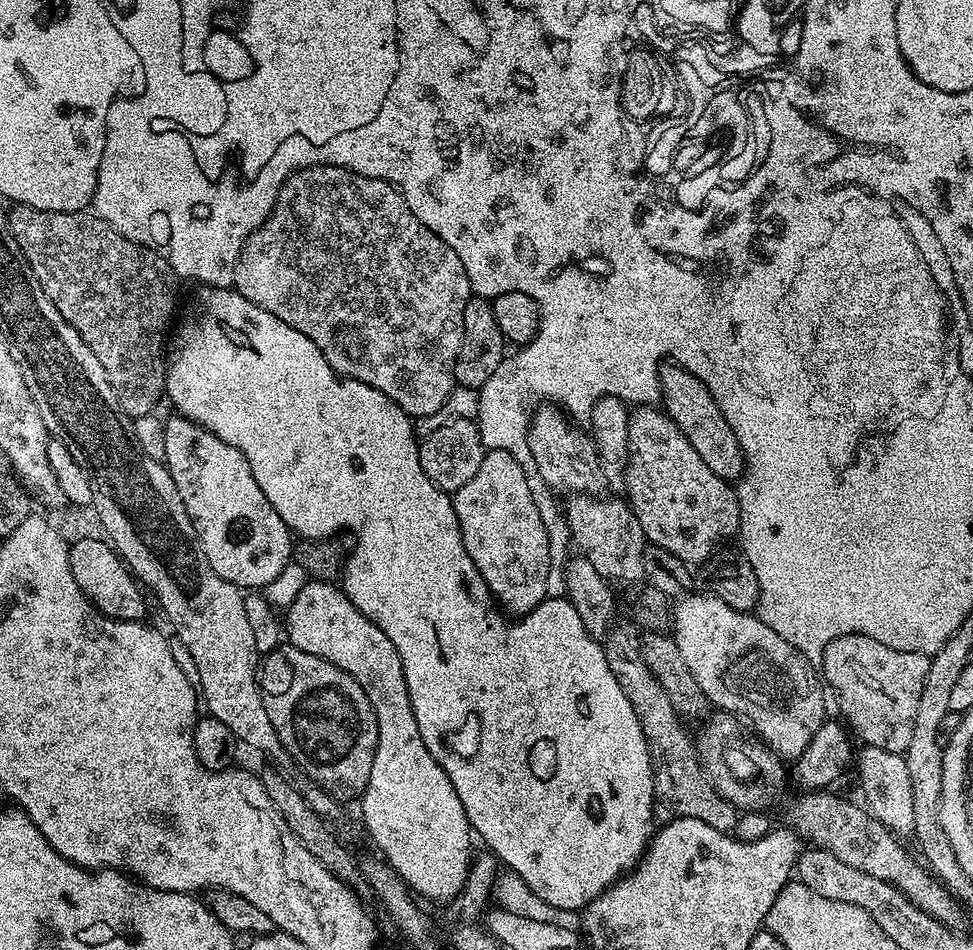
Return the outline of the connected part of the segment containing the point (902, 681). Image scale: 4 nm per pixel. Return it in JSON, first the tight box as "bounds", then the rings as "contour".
{"bounds":[822,634,929,754],"contour":[[[846,634],[842,638],[834,638],[834,642],[826,646],[822,676],[827,687],[831,691],[833,688],[840,699],[843,719],[856,736],[858,734],[864,739],[867,747],[902,754],[906,746],[910,746],[910,734],[914,734],[914,717],[918,715],[928,661],[929,657],[922,652],[894,650],[890,646],[882,646],[882,642],[874,642],[874,638]]]}

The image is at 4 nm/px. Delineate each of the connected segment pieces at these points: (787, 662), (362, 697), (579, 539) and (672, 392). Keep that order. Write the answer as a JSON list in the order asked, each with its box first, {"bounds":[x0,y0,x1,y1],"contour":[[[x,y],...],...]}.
[{"bounds":[672,594,826,762],"contour":[[[689,594],[677,599],[672,614],[674,639],[678,650],[682,650],[682,659],[686,661],[686,666],[690,666],[690,674],[694,674],[694,682],[698,682],[702,694],[706,694],[713,709],[739,718],[749,729],[752,727],[751,731],[777,756],[788,762],[795,761],[826,721],[826,688],[822,683],[821,673],[817,669],[815,672],[812,669],[815,667],[802,653],[794,650],[790,642],[774,634],[774,630],[770,630],[770,626],[766,626],[759,615],[734,610],[711,594],[696,595]]]},{"bounds":[258,646,378,798],"contour":[[[281,646],[267,653],[258,679],[266,714],[270,714],[270,722],[274,722],[282,746],[292,755],[293,765],[300,767],[307,779],[334,798],[363,797],[370,782],[370,766],[374,766],[374,750],[378,750],[378,718],[374,718],[374,706],[370,706],[366,690],[362,690],[346,670],[291,646]]]},{"bounds":[563,494,646,586],"contour":[[[572,494],[567,497],[568,509],[565,510],[563,519],[571,543],[574,546],[576,543],[575,551],[587,558],[590,566],[594,566],[594,570],[598,570],[604,580],[616,586],[639,585],[645,579],[646,541],[642,526],[623,499],[599,500],[600,498],[596,494]]]},{"bounds":[660,362,746,482],"contour":[[[665,362],[660,365],[660,400],[663,411],[667,412],[675,424],[680,427],[682,434],[694,446],[694,450],[718,474],[718,478],[729,482],[736,482],[746,471],[744,452],[740,448],[738,438],[734,438],[734,430],[730,430],[730,422],[722,414],[718,402],[714,402],[714,394],[710,394],[708,387],[690,374],[679,364]]]}]

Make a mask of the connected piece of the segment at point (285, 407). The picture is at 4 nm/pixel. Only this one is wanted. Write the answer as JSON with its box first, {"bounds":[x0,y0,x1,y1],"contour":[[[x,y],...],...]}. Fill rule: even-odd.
{"bounds":[164,286,657,912],"contour":[[[200,286],[195,290],[197,292],[193,294],[192,301],[189,302],[188,309],[184,312],[184,317],[182,317],[183,312],[179,317],[179,320],[181,319],[180,325],[178,325],[179,320],[175,325],[174,336],[176,332],[176,341],[173,344],[171,341],[170,351],[166,356],[164,390],[167,403],[172,403],[176,407],[173,409],[179,415],[185,416],[187,420],[193,420],[195,424],[201,424],[203,428],[210,430],[218,438],[222,438],[222,442],[234,446],[234,450],[238,450],[244,455],[246,462],[250,466],[250,474],[254,474],[254,482],[258,482],[259,488],[262,489],[262,494],[266,494],[266,502],[270,502],[270,506],[274,506],[274,510],[278,510],[278,518],[282,518],[282,522],[286,522],[289,532],[306,540],[327,540],[335,537],[337,535],[335,532],[340,532],[343,528],[348,532],[352,532],[353,538],[356,539],[356,545],[353,546],[352,552],[350,548],[346,556],[346,563],[342,573],[343,590],[350,598],[350,602],[354,602],[354,606],[358,606],[358,610],[362,610],[362,614],[366,614],[366,618],[370,618],[370,622],[374,622],[374,626],[378,626],[378,630],[382,630],[382,634],[386,634],[386,638],[390,638],[390,642],[394,642],[394,650],[398,650],[398,658],[402,662],[402,674],[406,678],[406,690],[410,694],[410,706],[414,710],[414,718],[418,722],[418,732],[422,734],[422,742],[426,742],[426,750],[430,750],[434,762],[438,762],[438,766],[442,766],[442,770],[446,770],[446,778],[450,778],[458,798],[462,798],[462,810],[466,810],[468,825],[471,826],[473,833],[479,839],[480,836],[484,839],[485,846],[483,847],[493,854],[507,871],[518,874],[518,878],[522,878],[522,882],[526,882],[526,886],[530,886],[530,890],[534,890],[534,894],[538,894],[538,898],[542,898],[542,902],[546,902],[550,906],[558,906],[558,910],[570,910],[571,912],[580,912],[587,908],[591,900],[598,898],[611,884],[615,884],[617,880],[631,872],[640,863],[640,859],[644,857],[644,852],[648,848],[648,841],[654,835],[652,800],[655,801],[657,799],[654,774],[652,773],[652,755],[648,749],[646,734],[642,734],[642,726],[638,722],[638,714],[634,714],[634,706],[630,706],[630,698],[626,698],[626,694],[622,694],[622,686],[618,686],[618,678],[614,678],[614,674],[606,662],[606,654],[604,651],[598,650],[597,640],[585,628],[580,627],[579,614],[573,612],[571,604],[567,602],[545,602],[539,604],[533,612],[513,619],[516,620],[513,624],[507,620],[509,617],[499,607],[496,607],[497,609],[492,608],[494,600],[488,591],[486,582],[482,578],[478,566],[474,566],[470,554],[466,554],[466,546],[462,542],[462,534],[458,526],[458,518],[454,514],[451,495],[443,492],[438,486],[434,486],[434,482],[430,482],[430,478],[426,478],[426,474],[422,470],[418,437],[413,417],[404,413],[390,398],[386,398],[386,394],[382,394],[382,390],[374,390],[366,382],[358,382],[357,380],[349,380],[345,377],[337,376],[334,369],[330,366],[330,362],[326,362],[322,350],[318,350],[318,346],[314,346],[314,342],[310,342],[310,338],[306,338],[306,334],[302,334],[302,330],[294,330],[294,326],[286,326],[286,322],[282,322],[282,318],[274,318],[274,314],[262,310],[262,306],[254,306],[254,302],[242,298],[242,294],[238,294],[235,288],[231,286],[227,288]]]}

